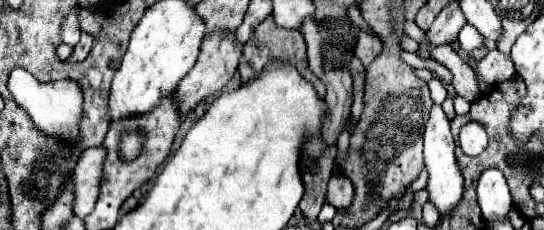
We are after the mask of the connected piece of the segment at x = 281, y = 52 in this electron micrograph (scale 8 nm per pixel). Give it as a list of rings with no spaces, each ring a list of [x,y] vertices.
[[[268,16],[268,18],[266,18],[266,24],[260,24],[260,26],[254,30],[252,38],[250,38],[250,40],[246,42],[246,46],[244,46],[244,56],[242,56],[240,62],[238,62],[238,74],[240,74],[242,84],[250,82],[252,78],[258,78],[258,74],[262,74],[262,70],[266,68],[266,64],[272,62],[272,60],[284,60],[284,62],[290,62],[292,66],[296,66],[298,72],[300,72],[308,82],[312,82],[312,86],[316,88],[318,96],[324,98],[326,88],[322,86],[322,82],[320,82],[318,78],[314,78],[314,74],[312,74],[310,68],[308,68],[304,36],[302,36],[298,30],[284,30],[284,28],[276,26],[274,20],[272,20],[272,16]]]

